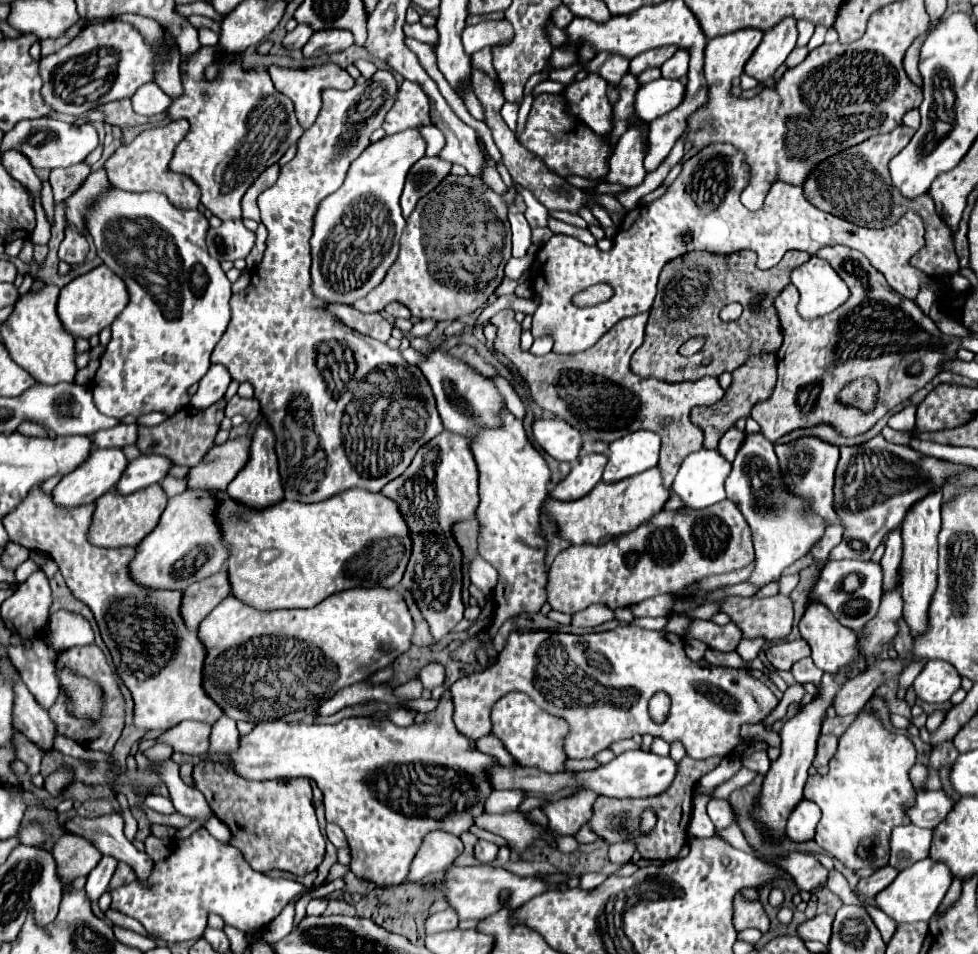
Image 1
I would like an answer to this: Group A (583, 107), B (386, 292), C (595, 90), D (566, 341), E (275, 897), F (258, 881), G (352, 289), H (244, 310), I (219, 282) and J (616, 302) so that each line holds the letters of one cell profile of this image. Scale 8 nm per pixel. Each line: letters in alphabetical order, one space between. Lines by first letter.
A C
B
D J
E F
G
H
I

